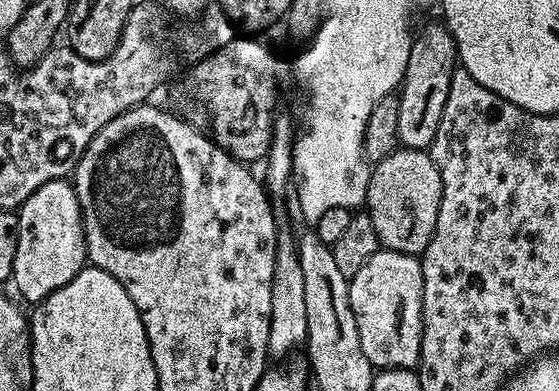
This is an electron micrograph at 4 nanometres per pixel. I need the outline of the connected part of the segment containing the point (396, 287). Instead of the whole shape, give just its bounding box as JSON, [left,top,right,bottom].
[349,248,423,370]

